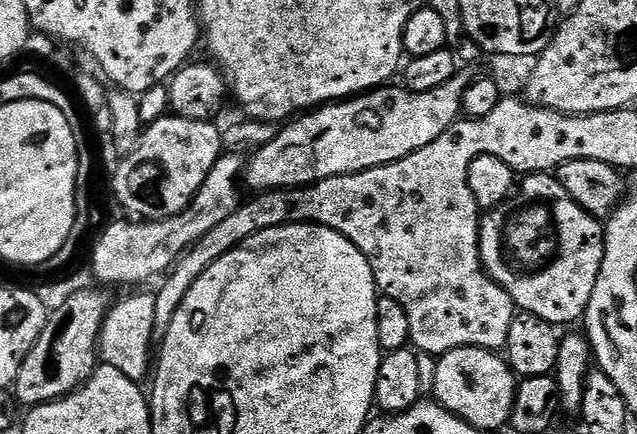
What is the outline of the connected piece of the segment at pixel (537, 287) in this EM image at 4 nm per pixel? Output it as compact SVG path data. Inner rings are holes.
M530 173L525 176L526 179L521 180L520 186L517 188L516 194L507 199L506 202L498 207L487 210L481 216L480 226L478 228L478 244L480 245L480 253L482 254L482 266L487 275L491 279L496 280L501 287L507 291L512 297L515 308L521 309L525 314L535 315L544 321L555 325L563 325L562 323L574 323L583 318L586 314L586 306L592 297L592 289L596 289L596 279L600 273L600 267L604 261L604 227L599 220L585 211L579 203L572 201L572 197L568 193L568 189L564 189L564 185L550 173Z

